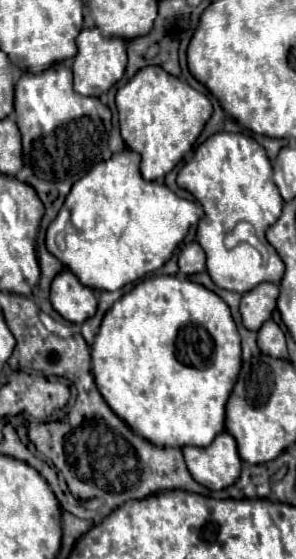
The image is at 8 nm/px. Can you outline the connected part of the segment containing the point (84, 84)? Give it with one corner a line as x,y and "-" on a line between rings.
84,28
76,38
78,54
74,58
74,90
82,96
100,96
108,92
126,70
126,42
122,38
104,38
98,28

